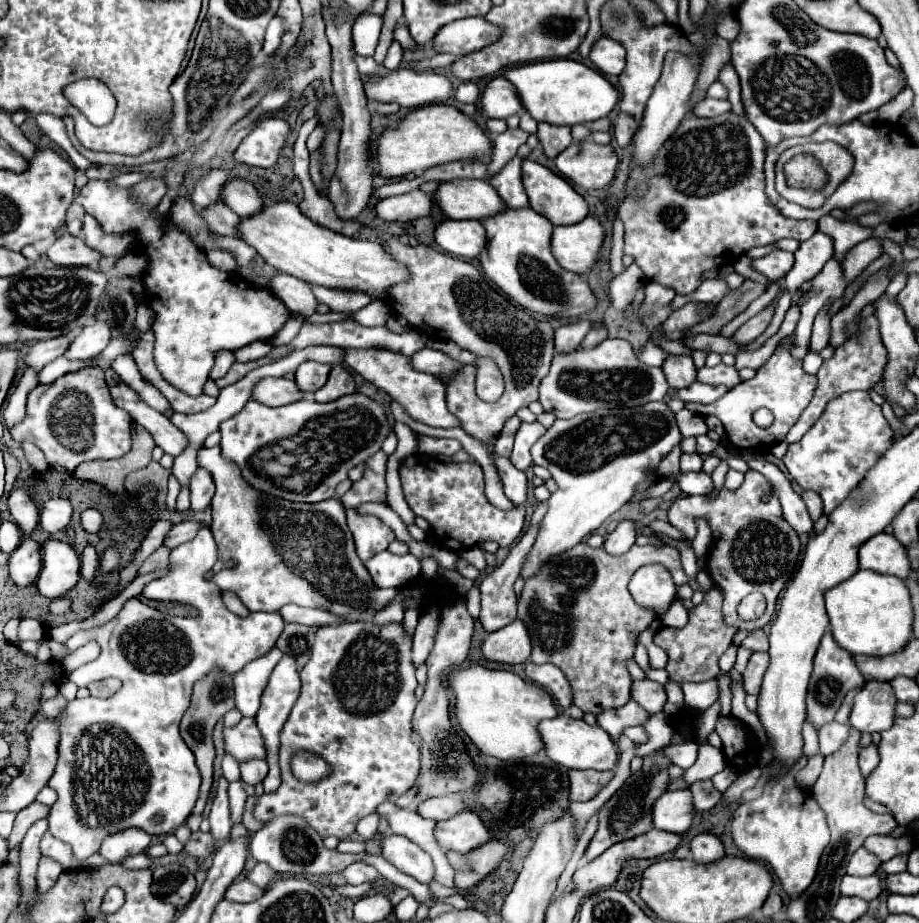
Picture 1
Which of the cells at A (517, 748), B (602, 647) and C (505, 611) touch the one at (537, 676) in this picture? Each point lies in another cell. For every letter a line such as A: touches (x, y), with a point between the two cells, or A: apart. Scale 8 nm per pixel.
A: touches (546, 691)
B: touches (561, 672)
C: apart

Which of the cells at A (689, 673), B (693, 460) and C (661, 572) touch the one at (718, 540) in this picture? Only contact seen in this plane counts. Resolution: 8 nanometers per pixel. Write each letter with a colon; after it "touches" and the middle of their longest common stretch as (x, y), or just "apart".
A: touches (722, 609)
B: apart
C: apart

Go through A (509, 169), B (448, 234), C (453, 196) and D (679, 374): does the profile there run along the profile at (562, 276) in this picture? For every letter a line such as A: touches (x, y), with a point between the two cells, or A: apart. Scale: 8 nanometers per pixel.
A: touches (516, 208)
B: touches (485, 236)
C: touches (491, 215)
D: apart

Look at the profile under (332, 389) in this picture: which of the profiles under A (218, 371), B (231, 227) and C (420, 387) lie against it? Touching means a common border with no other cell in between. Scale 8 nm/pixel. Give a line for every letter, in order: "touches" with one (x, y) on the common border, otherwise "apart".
A: apart
B: apart
C: touches (348, 367)

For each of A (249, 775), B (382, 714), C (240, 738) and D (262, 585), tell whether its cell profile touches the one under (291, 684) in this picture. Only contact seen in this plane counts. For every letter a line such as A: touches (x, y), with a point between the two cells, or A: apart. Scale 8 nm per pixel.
A: touches (267, 771)
B: touches (281, 731)
C: touches (262, 737)
D: apart

